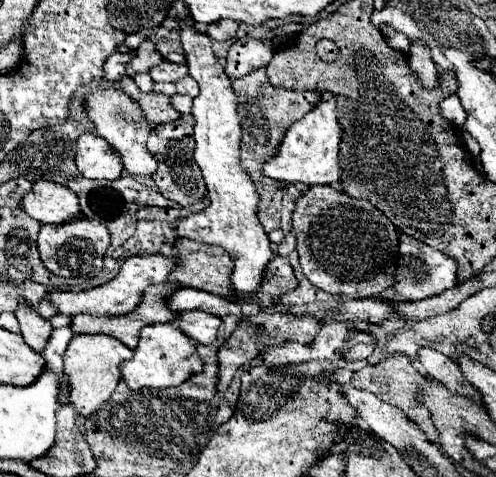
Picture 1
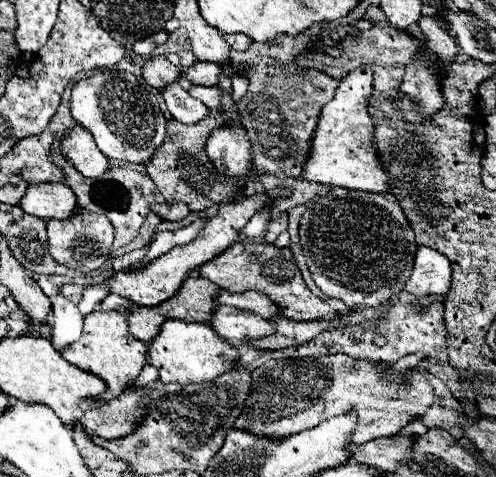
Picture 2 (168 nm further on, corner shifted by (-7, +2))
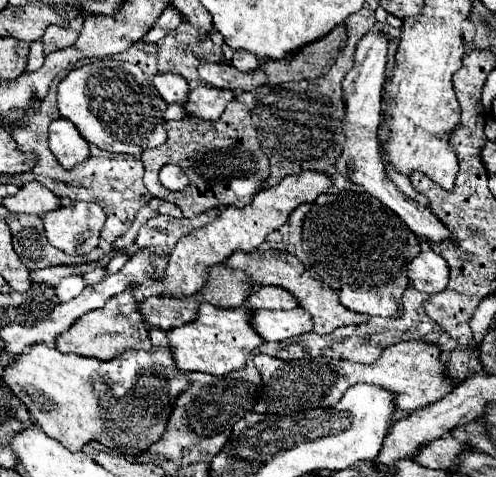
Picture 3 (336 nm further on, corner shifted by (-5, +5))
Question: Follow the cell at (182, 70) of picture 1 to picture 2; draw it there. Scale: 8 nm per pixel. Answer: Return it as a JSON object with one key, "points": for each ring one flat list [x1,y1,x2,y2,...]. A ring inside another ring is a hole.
{"points":[[195,62,195,64,183,74,183,78,191,80,193,84,215,86,215,84,217,84,217,74,219,74,219,66,217,66,217,64,211,64,211,62]]}

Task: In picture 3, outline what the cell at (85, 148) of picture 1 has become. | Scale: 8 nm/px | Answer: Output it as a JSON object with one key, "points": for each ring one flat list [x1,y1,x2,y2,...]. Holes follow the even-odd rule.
{"points":[[57,119,49,125,49,147,65,169,73,169,89,157,89,143,67,119]]}

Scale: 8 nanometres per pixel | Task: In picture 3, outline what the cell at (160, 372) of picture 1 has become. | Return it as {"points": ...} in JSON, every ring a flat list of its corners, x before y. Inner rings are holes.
{"points":[[209,303,199,307,199,317,183,327,169,331,169,347,173,349,177,367,181,371,203,371,209,375,227,375,231,371,245,369,247,357,263,345,261,335,249,325,251,307,237,307,237,309,217,309]]}

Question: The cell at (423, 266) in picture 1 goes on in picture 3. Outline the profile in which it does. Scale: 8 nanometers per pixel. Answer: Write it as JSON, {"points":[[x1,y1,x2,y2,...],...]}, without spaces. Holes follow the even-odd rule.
{"points":[[423,245,423,251,419,257,415,257,409,263,409,283,427,295,435,295,445,291,449,283,449,267,447,261,433,253,431,247]]}

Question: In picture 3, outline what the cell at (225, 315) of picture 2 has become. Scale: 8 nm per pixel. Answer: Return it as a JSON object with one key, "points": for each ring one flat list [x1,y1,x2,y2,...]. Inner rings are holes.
{"points":[[301,307,289,311,257,309,253,311,253,327,259,331,263,341,285,341,313,331,313,317,309,317]]}

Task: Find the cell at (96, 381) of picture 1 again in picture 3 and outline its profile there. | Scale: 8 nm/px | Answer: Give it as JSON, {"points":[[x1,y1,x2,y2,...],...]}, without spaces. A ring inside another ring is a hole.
{"points":[[129,285,123,293,111,297,101,309,89,311,85,315,81,315,79,319,75,319,75,323,57,335,57,349,61,353,75,353,75,355,83,355,83,357,97,357,97,359,113,359,121,353,125,353,127,349,151,349,151,339,147,335,147,325,141,317,141,313,137,313,137,299,133,295,135,287]]}

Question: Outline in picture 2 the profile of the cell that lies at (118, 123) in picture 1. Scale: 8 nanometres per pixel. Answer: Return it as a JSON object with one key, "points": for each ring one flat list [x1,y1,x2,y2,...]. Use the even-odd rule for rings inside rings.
{"points":[[101,70,73,86,71,92,71,114,87,128,99,150,107,158,117,158,133,164,149,164,153,152,165,138,165,116,159,108,159,90,143,84,131,72,123,70]]}

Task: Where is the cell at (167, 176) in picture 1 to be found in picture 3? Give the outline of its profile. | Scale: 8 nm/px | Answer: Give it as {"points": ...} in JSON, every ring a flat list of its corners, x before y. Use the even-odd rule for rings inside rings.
{"points":[[233,99,227,105,225,113,219,119,219,129,215,129,213,123,191,115,187,115,181,121,165,121,163,125,167,131,167,141,161,147,147,149,143,153,145,163,143,181,153,197,175,203,177,207,181,207,185,217,195,217,207,209,221,205,233,207,249,205,253,197,267,185,265,181,269,175,269,159,261,151,257,127,253,125,249,109,243,103],[167,163,179,165,189,175,191,179,189,189,175,193,159,183,159,169]]}

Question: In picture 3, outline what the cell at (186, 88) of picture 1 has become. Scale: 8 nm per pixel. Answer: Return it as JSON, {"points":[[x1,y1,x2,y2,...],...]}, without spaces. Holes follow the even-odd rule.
{"points":[[199,85,189,93,189,101,185,105,185,111,189,115,201,117,205,121,217,121,221,113,225,111,227,103,233,99,233,91,229,89,211,89,205,85]]}

